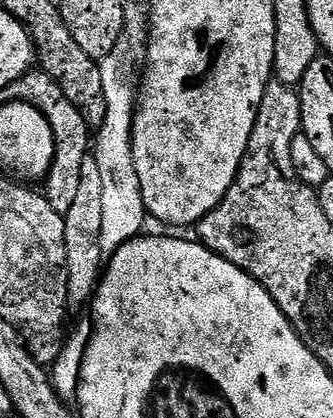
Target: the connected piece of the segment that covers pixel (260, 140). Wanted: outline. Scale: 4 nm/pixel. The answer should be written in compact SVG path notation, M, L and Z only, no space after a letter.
M271 83L262 100L258 121L250 139L250 150L242 161L238 177L228 194L196 225L197 239L223 256L236 267L244 269L253 280L259 280L270 291L274 301L287 318L298 318L298 302L286 298L286 282L294 274L284 264L283 247L288 244L288 228L292 210L302 210L302 220L308 224L308 198L294 198L298 188L292 184L292 172L300 172L294 161L294 139L304 128L304 100L286 84Z

